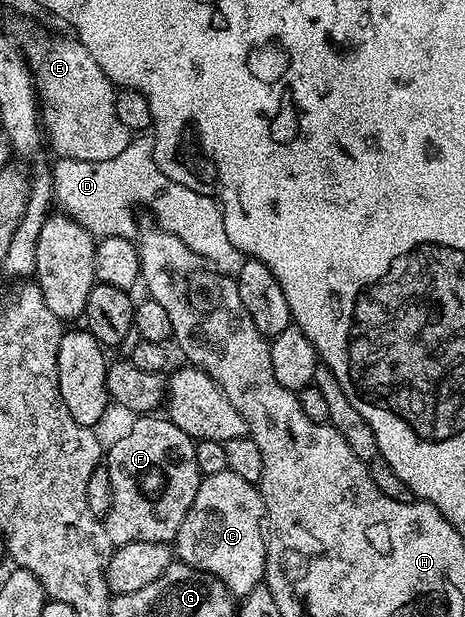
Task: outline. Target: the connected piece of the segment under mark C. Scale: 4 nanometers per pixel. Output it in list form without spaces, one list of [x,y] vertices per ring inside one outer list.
[[[230,470],[202,477],[197,498],[193,498],[193,506],[189,506],[189,514],[185,514],[185,522],[181,522],[181,530],[177,530],[175,535],[173,552],[182,563],[219,579],[230,590],[232,597],[242,598],[260,587],[267,566],[267,541],[263,495],[258,487],[245,482],[245,478]]]

